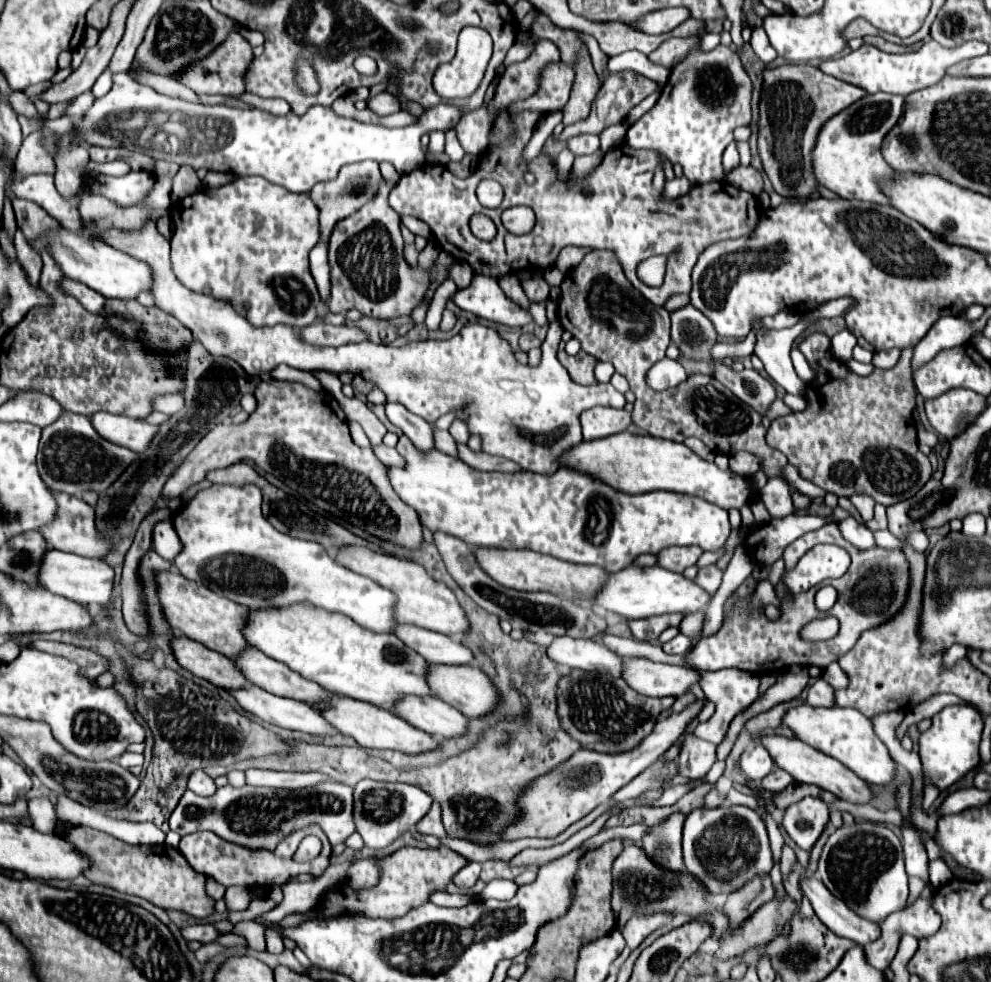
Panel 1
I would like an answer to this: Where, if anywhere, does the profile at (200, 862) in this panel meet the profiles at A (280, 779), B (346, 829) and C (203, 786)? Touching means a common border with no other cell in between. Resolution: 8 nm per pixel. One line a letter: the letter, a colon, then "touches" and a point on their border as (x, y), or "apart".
A: apart
B: touches (224, 839)
C: apart

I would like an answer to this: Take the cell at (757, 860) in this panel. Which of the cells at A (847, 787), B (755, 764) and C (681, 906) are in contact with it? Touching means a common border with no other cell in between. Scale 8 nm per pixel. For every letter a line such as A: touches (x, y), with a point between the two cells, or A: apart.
A: apart
B: apart
C: touches (698, 878)

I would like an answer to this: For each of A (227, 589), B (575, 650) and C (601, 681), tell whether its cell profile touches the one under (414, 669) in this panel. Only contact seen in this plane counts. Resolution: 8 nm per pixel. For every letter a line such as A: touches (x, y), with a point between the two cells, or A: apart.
A: touches (327, 611)
B: apart
C: apart

